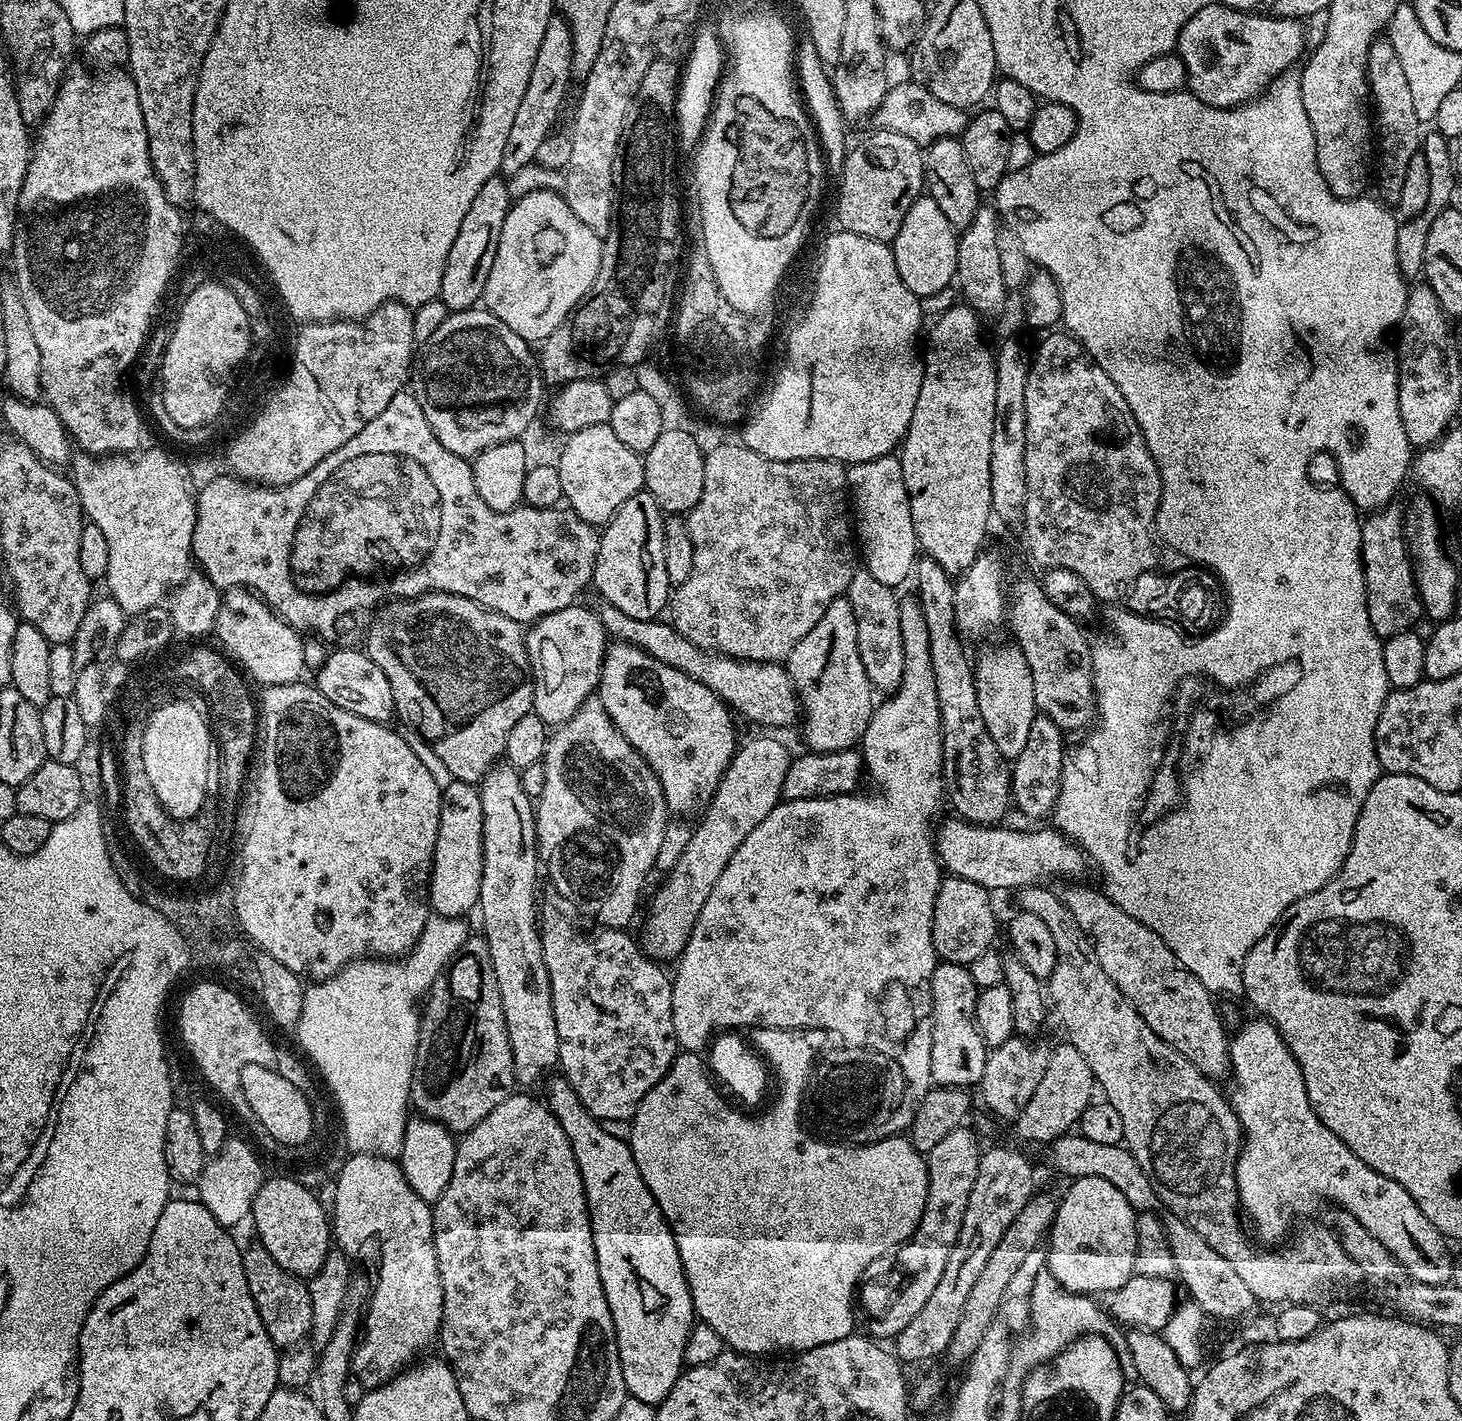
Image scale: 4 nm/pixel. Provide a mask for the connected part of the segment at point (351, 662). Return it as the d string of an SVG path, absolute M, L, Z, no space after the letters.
M332 648L320 668L314 672L314 678L314 687L326 698L330 698L334 706L342 706L342 710L350 710L352 714L358 714L362 718L377 720L379 724L388 724L393 719L396 707L390 682L386 682L386 674L378 670L367 651L360 649L359 652L356 648Z

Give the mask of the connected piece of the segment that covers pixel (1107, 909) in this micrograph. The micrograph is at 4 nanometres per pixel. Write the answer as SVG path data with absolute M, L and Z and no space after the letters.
M1082 882L1065 883L1068 885L1062 890L1059 889L1058 895L1062 906L1070 910L1074 922L1078 922L1082 934L1086 934L1086 938L1092 944L1094 954L1098 958L1098 966L1102 966L1106 978L1110 978L1110 982L1118 986L1118 990L1132 1003L1134 1010L1138 1010L1146 1026L1150 1026L1150 1030L1154 1030L1154 1034L1158 1034L1158 1038L1166 1041L1171 1048L1178 1050L1178 1054L1185 1056L1203 1076L1227 1077L1230 1072L1230 1036L1229 1033L1224 1033L1226 1025L1218 1011L1217 1001L1212 1001L1215 1000L1213 993L1208 992L1206 986L1202 986L1202 982L1198 982L1198 978L1194 978L1194 974L1190 974L1190 970L1186 970L1186 966L1178 962L1178 958L1174 958L1170 946L1166 946L1166 942L1162 942L1162 938L1158 938L1158 934L1154 934L1150 926L1142 926L1138 918L1130 918L1130 914L1126 914L1122 906L1105 896L1099 887L1086 888L1080 883Z

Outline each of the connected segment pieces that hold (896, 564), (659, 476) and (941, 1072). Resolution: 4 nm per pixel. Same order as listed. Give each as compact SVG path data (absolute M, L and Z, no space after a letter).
M880 456L873 460L855 461L854 466L848 468L848 491L851 503L854 505L854 532L862 541L863 567L872 572L874 578L882 582L882 586L890 586L893 590L899 589L899 584L907 576L909 579L913 575L914 565L918 559L918 545L910 514L910 498L904 492L904 479L899 459Z
M665 428L662 434L658 434L658 440L654 446L650 446L648 452L643 453L644 462L644 488L658 502L660 511L665 514L687 514L698 502L702 494L702 482L704 481L705 454L698 448L697 443L690 434L683 430Z
M943 962L937 963L934 974L928 981L928 994L932 997L930 1074L933 1085L941 1088L971 1089L979 1085L989 1054L989 1049L976 1026L976 983L974 978L970 978L967 966Z

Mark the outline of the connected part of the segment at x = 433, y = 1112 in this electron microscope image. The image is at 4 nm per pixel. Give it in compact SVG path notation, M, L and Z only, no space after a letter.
M472 934L469 935L467 942L456 951L456 955L452 957L451 962L440 971L438 978L427 993L426 1003L423 1005L420 1018L420 1037L416 1047L416 1065L412 1075L410 1104L419 1115L425 1116L427 1120L438 1122L443 1128L447 1128L453 1134L463 1134L474 1126L478 1126L478 1122L482 1122L482 1118L486 1118L490 1114L490 1110L494 1110L494 1106L498 1106L498 1102L502 1102L506 1097L513 1095L516 1087L514 1054L510 1046L510 1034L506 1030L506 1014L502 1010L502 994L498 994L498 978L494 978L494 962L490 962L490 946L486 946L483 935Z

